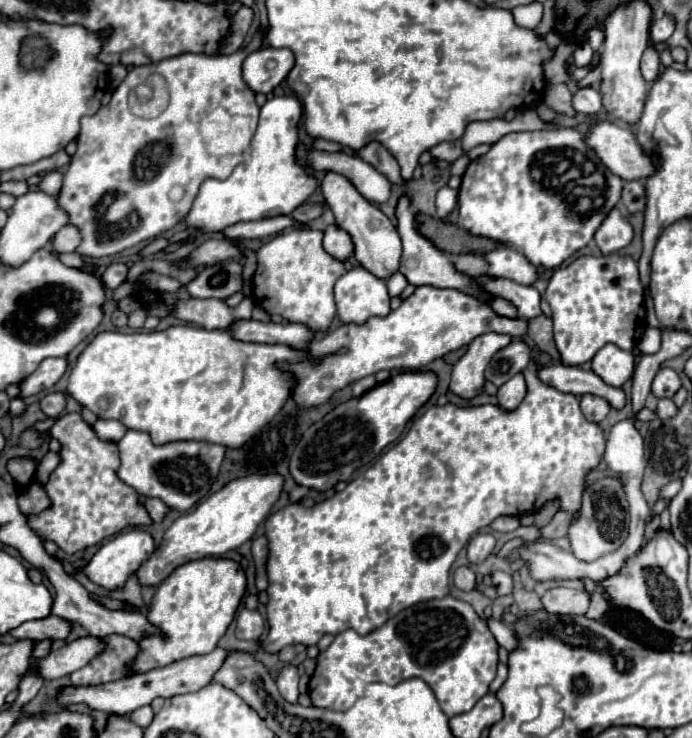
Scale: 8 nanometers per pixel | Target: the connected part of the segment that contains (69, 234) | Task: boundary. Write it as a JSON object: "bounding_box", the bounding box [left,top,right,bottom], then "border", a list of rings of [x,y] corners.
{"bounding_box":[51,224,79,254],"border":[[[71,224],[63,226],[55,236],[53,236],[53,242],[51,242],[51,250],[55,254],[65,254],[65,252],[73,252],[77,246],[79,246],[79,230]]]}

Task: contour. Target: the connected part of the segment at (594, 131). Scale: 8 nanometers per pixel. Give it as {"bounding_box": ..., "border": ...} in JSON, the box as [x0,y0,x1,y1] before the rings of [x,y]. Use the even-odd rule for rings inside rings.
{"bounding_box":[585,120,655,180],"border":[[[613,120],[593,124],[585,134],[585,144],[623,180],[643,180],[655,172],[653,160],[639,148],[633,130],[621,128]]]}

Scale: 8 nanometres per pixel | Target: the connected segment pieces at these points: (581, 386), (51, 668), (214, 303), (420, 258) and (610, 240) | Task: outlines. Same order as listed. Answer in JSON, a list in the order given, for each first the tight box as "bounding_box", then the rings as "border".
[{"bounding_box":[537,362,625,408],"border":[[[549,362],[547,366],[537,370],[539,380],[543,380],[549,386],[555,386],[559,392],[583,396],[583,394],[595,394],[605,398],[613,408],[621,408],[625,404],[625,394],[619,388],[613,388],[605,384],[597,374],[585,372],[577,366],[565,366],[561,362]]]},{"bounding_box":[27,636,105,680],"border":[[[93,636],[79,638],[71,644],[65,644],[59,650],[49,652],[45,658],[31,658],[27,674],[37,672],[43,680],[69,676],[71,672],[83,668],[103,648],[105,648],[105,644],[99,638],[93,638]]]},{"bounding_box":[175,280,254,330],"border":[[[245,280],[243,285],[243,302],[235,308],[227,306],[225,300],[217,300],[217,298],[207,298],[207,300],[191,298],[185,302],[177,302],[175,314],[177,314],[177,318],[199,324],[207,330],[229,330],[231,324],[235,324],[235,320],[252,318],[254,307],[253,299],[251,299],[253,297],[253,282],[252,280]]]},{"bounding_box":[397,196,519,318],"border":[[[403,196],[399,200],[399,206],[397,206],[397,220],[399,220],[399,236],[403,240],[403,256],[401,256],[401,266],[399,266],[399,272],[403,272],[403,276],[407,278],[409,284],[413,286],[433,286],[433,288],[453,288],[453,290],[459,290],[467,296],[475,296],[481,304],[487,304],[497,316],[503,316],[503,318],[519,318],[517,316],[517,308],[505,300],[505,298],[499,298],[499,296],[491,296],[489,292],[485,292],[477,280],[469,278],[467,274],[461,274],[455,270],[451,258],[445,254],[445,252],[439,252],[427,238],[423,238],[417,230],[417,224],[415,224],[415,212],[411,212],[411,204],[409,204],[409,198]]]},{"bounding_box":[595,208,633,254],"border":[[[615,208],[603,220],[599,230],[595,232],[595,242],[603,254],[613,254],[625,248],[633,240],[633,228],[625,216]]]}]

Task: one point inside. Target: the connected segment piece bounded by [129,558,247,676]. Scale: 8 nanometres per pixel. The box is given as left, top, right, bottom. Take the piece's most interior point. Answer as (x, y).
(193, 606)

